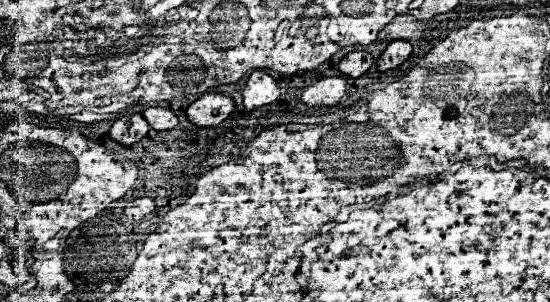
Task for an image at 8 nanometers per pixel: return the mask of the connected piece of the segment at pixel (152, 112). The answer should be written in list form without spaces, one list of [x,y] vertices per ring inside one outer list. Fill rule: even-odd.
[[[153,105],[153,107],[147,107],[143,111],[143,115],[149,121],[151,129],[157,129],[157,131],[167,131],[167,129],[173,129],[177,125],[177,115],[169,107]]]

